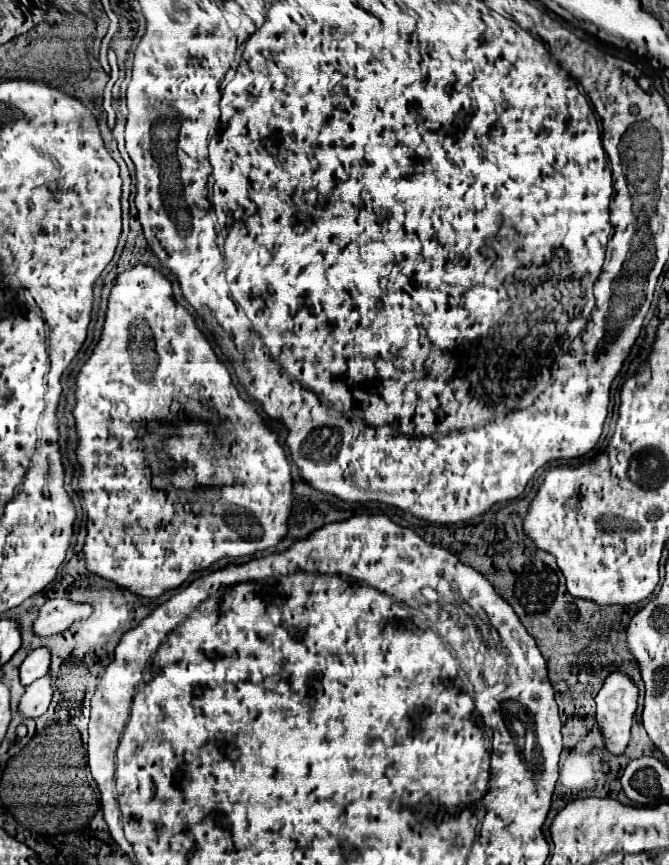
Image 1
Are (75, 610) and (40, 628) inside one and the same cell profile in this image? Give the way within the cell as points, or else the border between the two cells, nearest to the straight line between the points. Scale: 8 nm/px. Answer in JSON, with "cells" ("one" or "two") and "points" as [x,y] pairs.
{"cells":"one","points":[[57,618]]}

